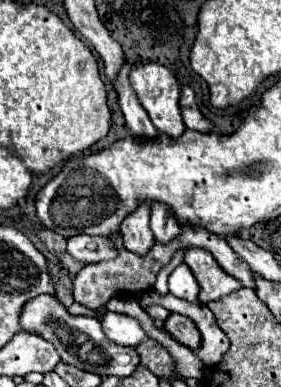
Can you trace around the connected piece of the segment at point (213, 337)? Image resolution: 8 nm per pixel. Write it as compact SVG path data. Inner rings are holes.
M153 289L151 291L145 291L143 295L137 295L137 301L141 303L141 307L147 307L147 305L163 305L165 309L169 309L173 313L179 313L179 315L185 315L191 321L195 321L197 323L197 329L199 329L199 333L203 337L203 345L199 347L197 357L205 365L217 363L221 359L221 355L229 349L229 339L217 327L215 317L213 317L213 313L209 311L207 305L203 305L199 301L189 303L189 301L183 301L183 299L175 299L171 293L165 295L165 297L161 297Z

